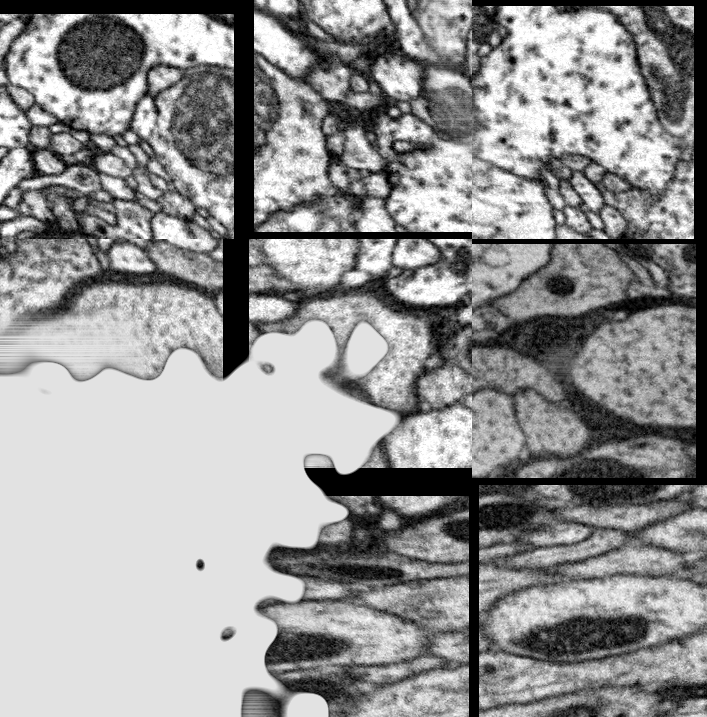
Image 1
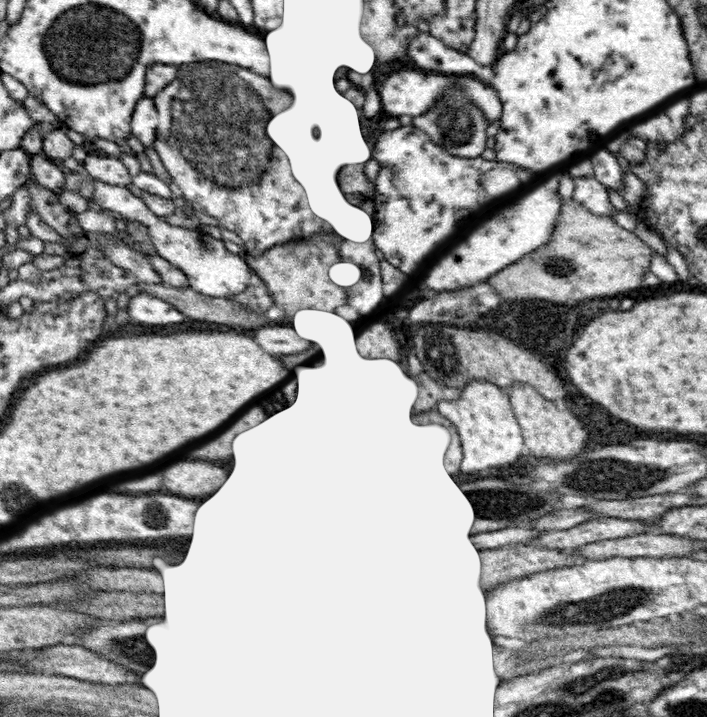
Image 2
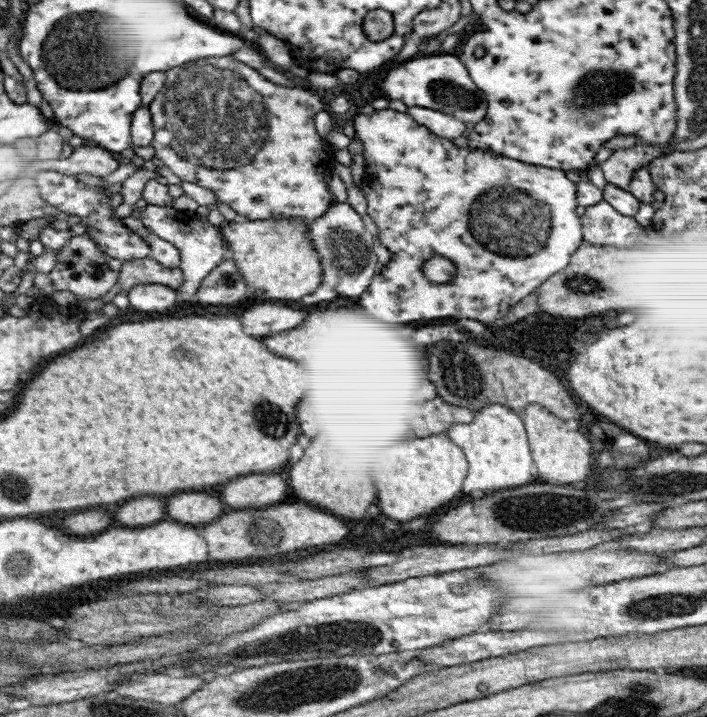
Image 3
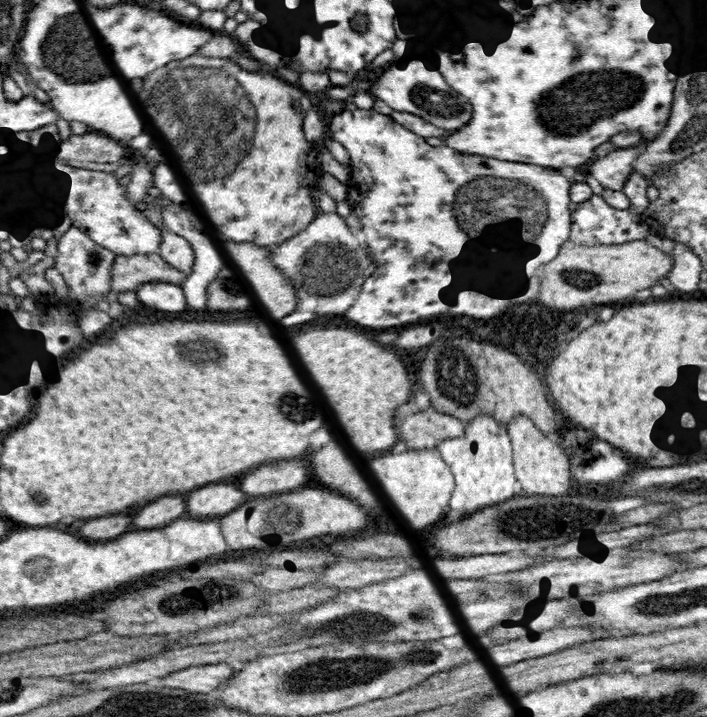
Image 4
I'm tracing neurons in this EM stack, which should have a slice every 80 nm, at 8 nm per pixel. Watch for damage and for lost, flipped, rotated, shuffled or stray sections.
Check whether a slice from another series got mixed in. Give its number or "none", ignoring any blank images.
none

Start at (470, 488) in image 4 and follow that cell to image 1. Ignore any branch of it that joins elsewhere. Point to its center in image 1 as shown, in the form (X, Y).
(489, 439)

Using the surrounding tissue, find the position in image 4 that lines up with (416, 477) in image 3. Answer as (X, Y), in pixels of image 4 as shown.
(404, 487)

